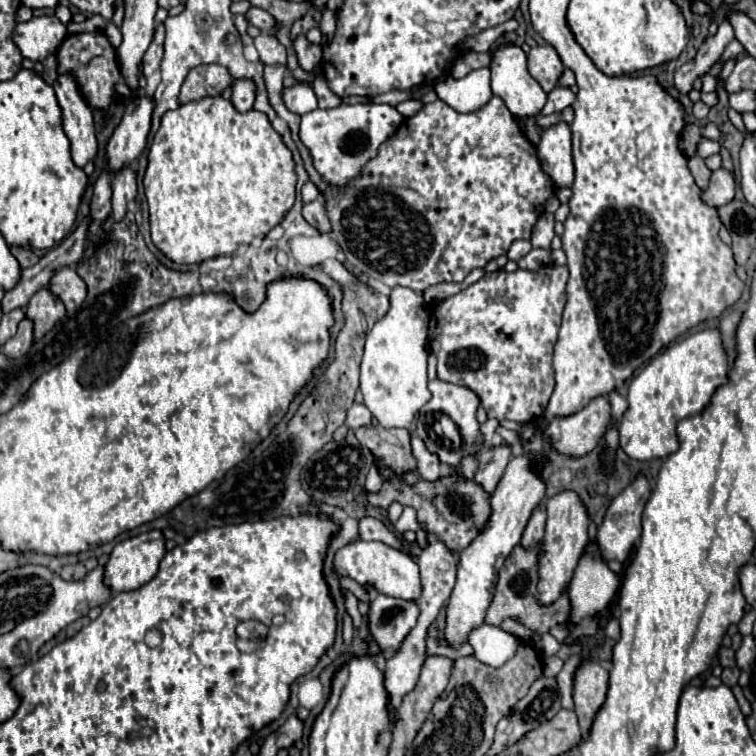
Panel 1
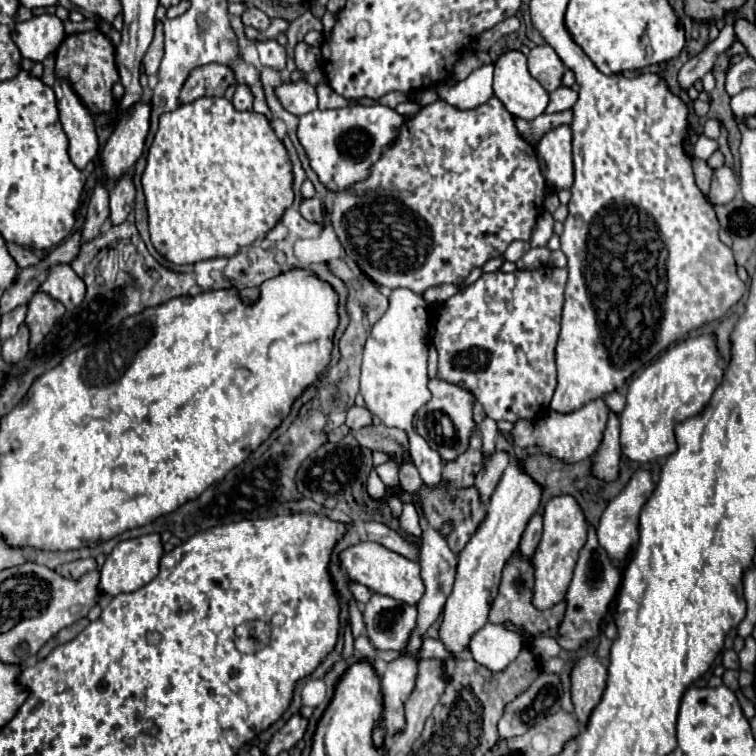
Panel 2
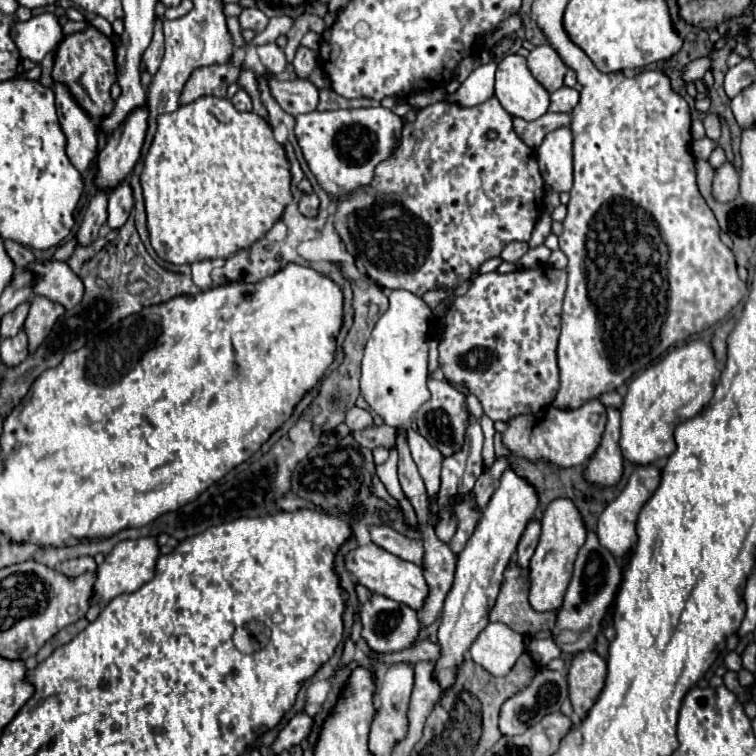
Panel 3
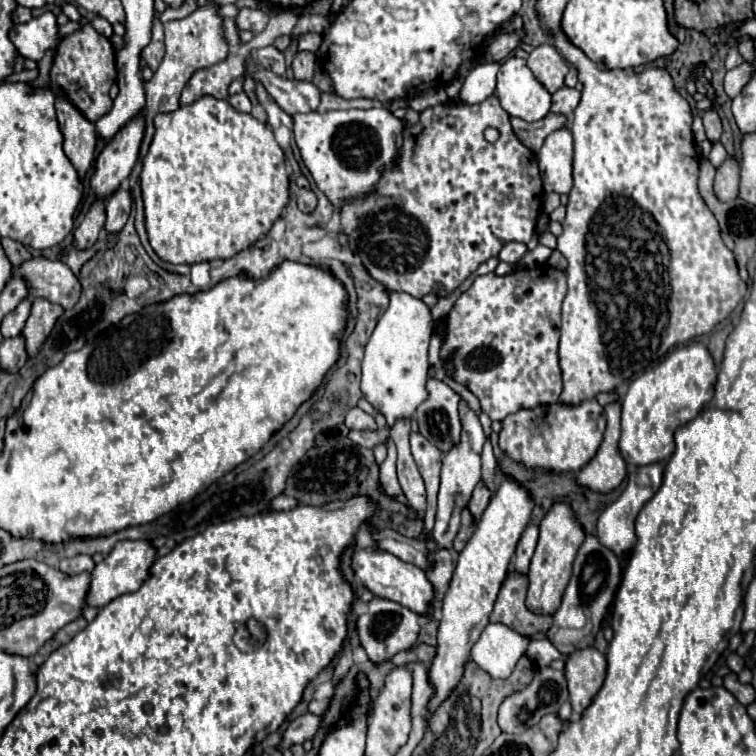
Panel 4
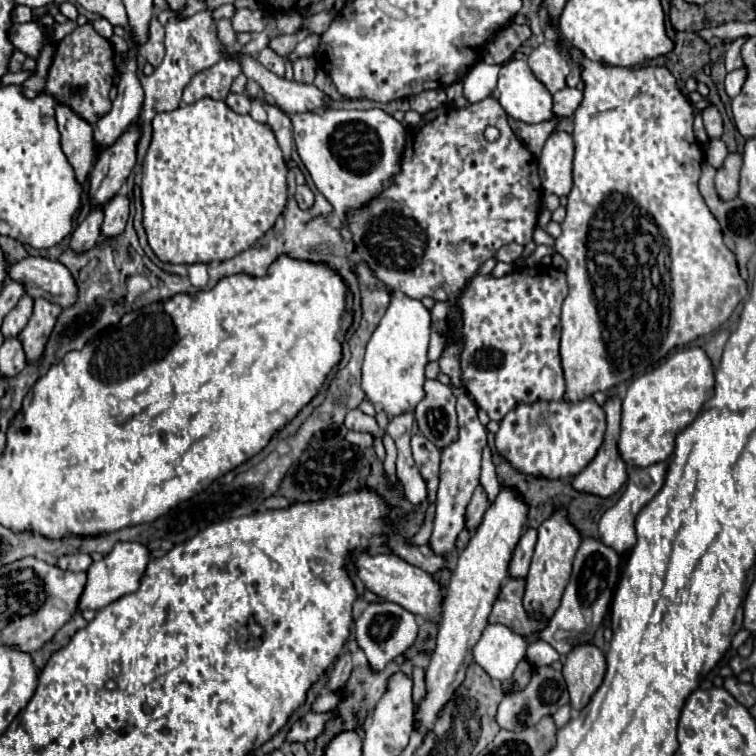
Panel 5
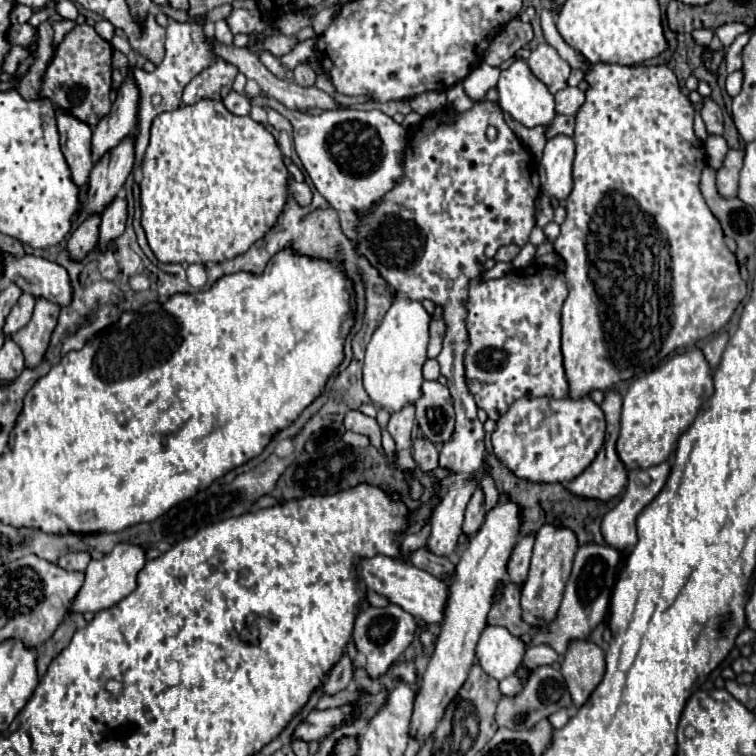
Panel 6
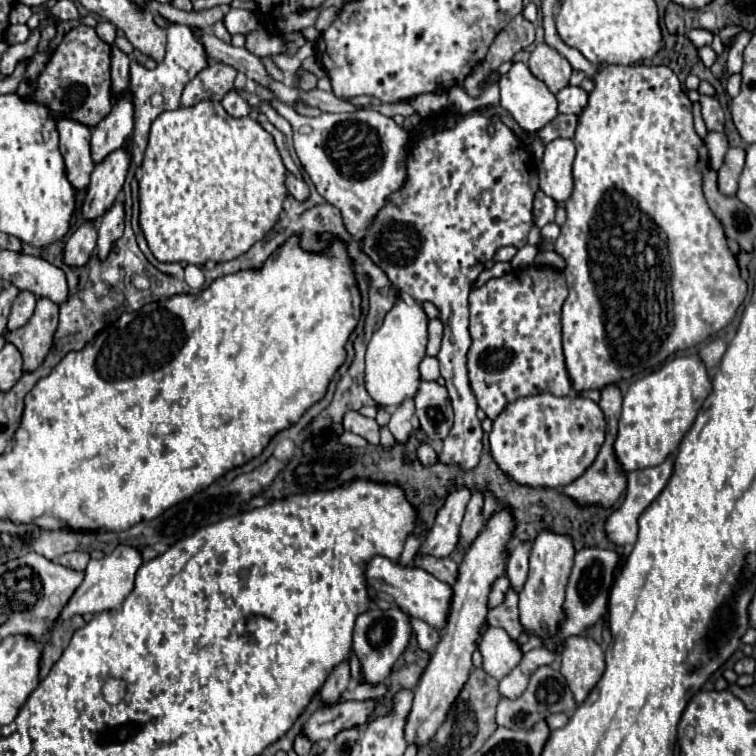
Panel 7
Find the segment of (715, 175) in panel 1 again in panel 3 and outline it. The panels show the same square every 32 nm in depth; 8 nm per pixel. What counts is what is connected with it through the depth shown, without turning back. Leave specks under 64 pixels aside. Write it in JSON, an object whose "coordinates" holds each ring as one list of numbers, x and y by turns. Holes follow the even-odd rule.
{"coordinates":[[724,162,714,174,712,196,718,202,730,202,736,198,736,194,738,194,738,172,732,164]]}

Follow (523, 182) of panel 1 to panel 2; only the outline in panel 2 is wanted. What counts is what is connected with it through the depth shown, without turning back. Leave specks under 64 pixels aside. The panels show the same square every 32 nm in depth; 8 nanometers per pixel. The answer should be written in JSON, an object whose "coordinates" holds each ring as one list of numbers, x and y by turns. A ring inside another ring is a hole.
{"coordinates":[[492,96,486,104,474,108,474,110,458,110,450,104,446,104,444,100,436,100,428,106,424,106,416,116,404,120,404,124,400,126,398,138,382,152,380,160,376,164,372,164,370,174,366,180,352,184,346,190,338,190,338,192,330,192,330,200,328,200,328,218,330,222,334,222,334,232,346,252,346,256,366,274,370,276,374,282,384,284,388,288,410,288,416,294,422,294,426,288,432,286,440,286,440,284,460,284,464,282,464,278,470,274,472,268,482,268,490,258,502,256,504,250,508,248,510,242,514,240,530,240,532,228,536,224,538,212,542,210,544,198,548,194,548,186,546,186,546,178,540,172,538,160,536,160,536,148,532,144,528,144,516,130,514,124,514,116,504,108,504,104]]}

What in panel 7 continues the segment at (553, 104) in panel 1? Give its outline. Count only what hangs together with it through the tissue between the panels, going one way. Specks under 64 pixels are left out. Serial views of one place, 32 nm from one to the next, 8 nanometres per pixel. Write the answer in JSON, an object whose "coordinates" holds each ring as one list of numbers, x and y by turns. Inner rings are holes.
{"coordinates":[[566,86,556,94,556,100,558,100,558,112,580,114,584,104,588,102,588,92,584,92,578,86]]}

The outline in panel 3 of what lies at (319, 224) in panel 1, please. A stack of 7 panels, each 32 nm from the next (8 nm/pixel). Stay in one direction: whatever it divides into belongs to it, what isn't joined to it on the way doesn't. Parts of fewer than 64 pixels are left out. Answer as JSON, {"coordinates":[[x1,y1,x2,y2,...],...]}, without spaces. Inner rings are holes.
{"coordinates":[[302,194,302,198,300,198,300,212,306,218,314,218,314,216,318,216,318,204,320,204,320,200,318,200,316,194,310,194,310,196]]}

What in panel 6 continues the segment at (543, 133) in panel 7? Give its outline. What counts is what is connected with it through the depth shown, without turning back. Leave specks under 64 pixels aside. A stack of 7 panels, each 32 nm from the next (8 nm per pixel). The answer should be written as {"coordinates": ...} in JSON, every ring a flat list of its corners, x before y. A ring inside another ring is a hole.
{"coordinates":[[556,116,550,124,550,130,548,130,548,138,556,136,556,134,566,134,566,136,572,136,574,132,574,116]]}

